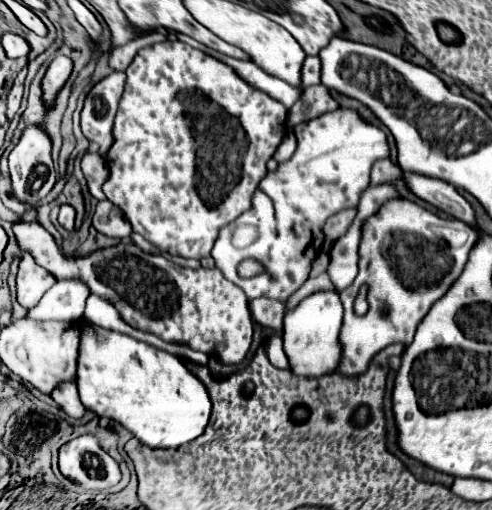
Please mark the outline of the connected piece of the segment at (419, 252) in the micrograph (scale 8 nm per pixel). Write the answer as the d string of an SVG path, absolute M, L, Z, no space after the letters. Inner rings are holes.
M394 199L390 203L386 203L378 215L370 217L364 223L364 231L362 231L362 243L360 243L360 273L354 279L354 283L340 291L340 299L344 305L344 325L340 331L340 343L344 347L342 351L342 363L340 363L340 371L342 375L360 375L366 371L370 359L382 351L384 347L392 345L392 343L404 343L410 345L416 325L422 321L422 317L428 313L428 309L432 307L434 301L438 301L448 287L458 279L458 275L462 273L466 261L468 261L469 253L476 243L476 231L472 227L468 227L466 223L458 221L458 219L440 219L438 215L434 215L428 209L422 209L418 203L412 203L408 199ZM404 281L430 281L430 283L418 283L416 287L406 287ZM368 283L368 303L370 309L364 317L356 317L354 313L354 301L358 297L358 289L360 285ZM382 307L388 307L388 317L382 317Z

